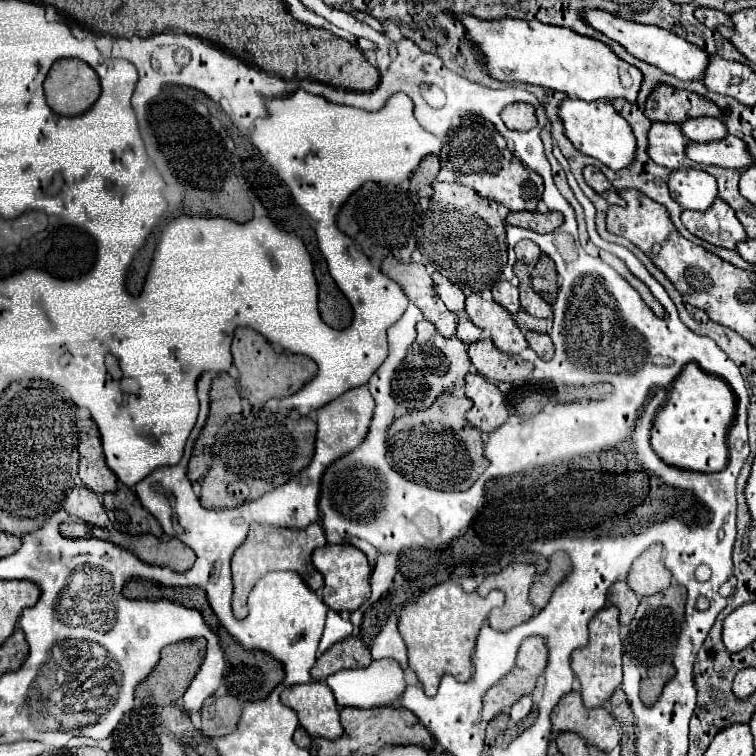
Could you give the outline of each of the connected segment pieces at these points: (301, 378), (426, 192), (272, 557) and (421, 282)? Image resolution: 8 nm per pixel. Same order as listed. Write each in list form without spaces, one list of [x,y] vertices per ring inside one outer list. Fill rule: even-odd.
[[[240,327],[236,329],[234,343],[232,343],[232,357],[234,367],[240,371],[240,393],[252,405],[264,405],[268,399],[284,399],[300,391],[310,379],[314,379],[318,365],[310,357],[284,353],[272,347],[262,335],[254,329]]]
[[[428,155],[420,161],[420,165],[414,169],[410,177],[410,191],[418,197],[430,197],[432,195],[432,183],[440,171],[440,161],[436,155]]]
[[[312,523],[306,529],[280,529],[280,527],[268,527],[268,525],[250,525],[250,533],[246,541],[234,551],[232,555],[232,581],[234,581],[234,599],[232,609],[236,619],[244,619],[248,615],[248,593],[252,587],[270,571],[296,571],[304,583],[316,591],[322,587],[322,575],[312,565],[312,553],[318,547],[326,545],[324,531],[318,523]]]
[[[388,255],[382,261],[382,273],[388,275],[392,281],[396,281],[402,291],[408,295],[410,301],[418,305],[418,309],[424,313],[424,317],[436,325],[436,329],[444,337],[452,337],[456,333],[456,315],[446,309],[442,299],[434,291],[434,283],[420,263],[402,263],[396,261],[392,255]]]

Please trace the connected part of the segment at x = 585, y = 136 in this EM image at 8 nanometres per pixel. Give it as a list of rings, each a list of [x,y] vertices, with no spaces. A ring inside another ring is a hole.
[[[568,97],[560,103],[558,117],[562,119],[564,135],[584,155],[590,155],[590,157],[602,161],[604,165],[608,165],[614,171],[624,169],[624,167],[628,167],[628,163],[632,163],[634,151],[636,151],[636,139],[632,135],[632,129],[626,123],[626,119],[622,119],[616,113],[616,109],[612,107],[610,101],[598,99],[592,103],[584,103],[582,99]]]

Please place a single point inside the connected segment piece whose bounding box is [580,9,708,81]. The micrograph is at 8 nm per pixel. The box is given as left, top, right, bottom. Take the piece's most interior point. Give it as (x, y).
(674, 55)

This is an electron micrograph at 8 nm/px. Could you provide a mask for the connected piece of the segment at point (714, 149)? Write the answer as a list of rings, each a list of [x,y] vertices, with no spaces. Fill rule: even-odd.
[[[726,135],[722,141],[712,143],[688,141],[684,153],[694,163],[718,165],[726,169],[746,169],[752,165],[752,157],[748,155],[744,143],[734,135]]]

